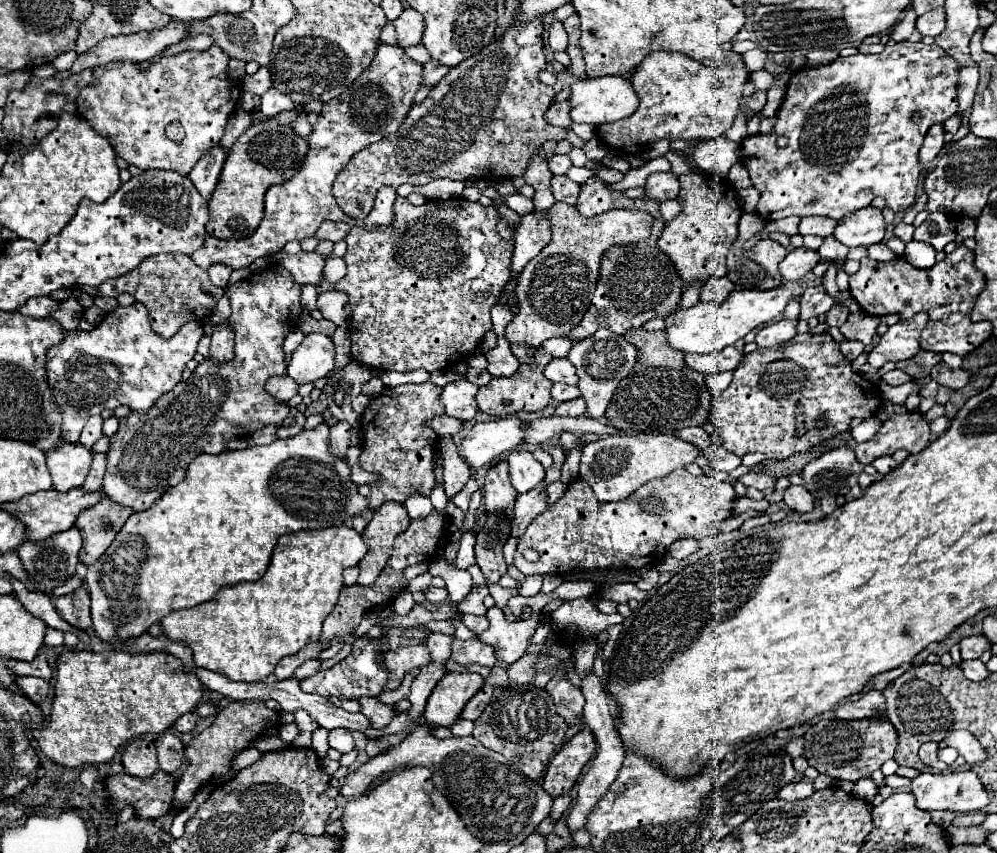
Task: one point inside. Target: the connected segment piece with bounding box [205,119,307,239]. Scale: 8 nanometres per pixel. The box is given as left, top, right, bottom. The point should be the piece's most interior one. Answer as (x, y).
(265, 154)

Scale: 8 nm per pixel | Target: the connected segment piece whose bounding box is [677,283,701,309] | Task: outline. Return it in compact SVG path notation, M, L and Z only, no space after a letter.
M695 283L693 287L689 287L683 295L681 295L681 301L677 305L677 309L689 309L691 305L695 305L699 301L699 287L701 283Z

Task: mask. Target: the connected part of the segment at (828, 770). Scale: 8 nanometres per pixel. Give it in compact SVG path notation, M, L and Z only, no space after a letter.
M869 717L857 721L825 719L807 729L803 757L819 773L829 775L831 779L847 779L855 783L861 777L871 777L873 771L881 769L881 765L893 757L895 749L897 731L885 717Z

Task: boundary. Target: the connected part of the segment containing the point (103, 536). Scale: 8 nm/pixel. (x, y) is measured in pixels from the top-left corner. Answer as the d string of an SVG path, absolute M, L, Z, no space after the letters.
M103 499L97 505L83 511L75 523L83 537L79 561L87 567L93 565L111 545L111 541L115 539L115 535L119 533L119 529L131 513L131 507L123 507L111 499Z

